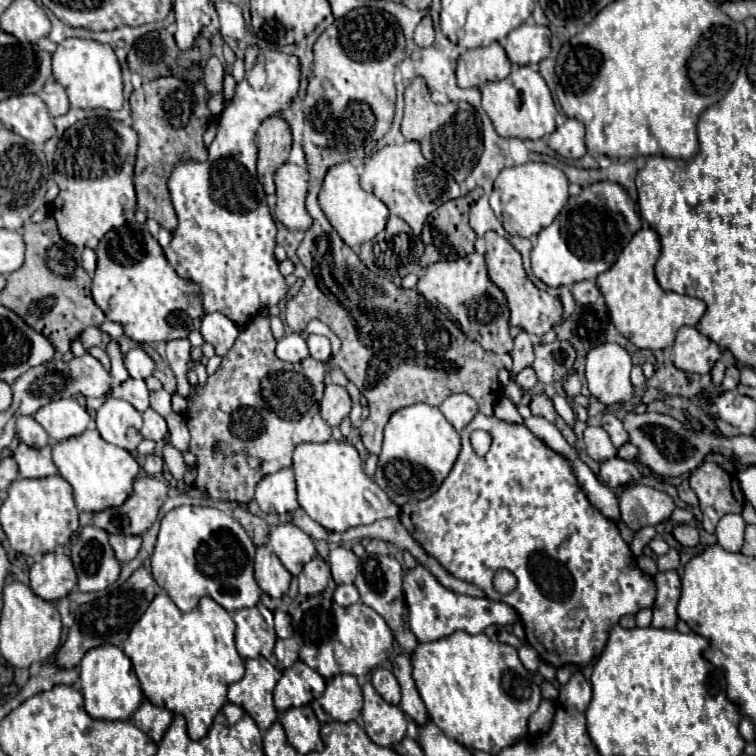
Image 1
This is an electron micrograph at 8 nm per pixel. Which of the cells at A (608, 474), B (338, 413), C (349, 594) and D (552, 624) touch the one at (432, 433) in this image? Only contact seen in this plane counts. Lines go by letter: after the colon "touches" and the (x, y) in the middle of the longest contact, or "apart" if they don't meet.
A: apart
B: apart
C: apart
D: touches (449, 471)

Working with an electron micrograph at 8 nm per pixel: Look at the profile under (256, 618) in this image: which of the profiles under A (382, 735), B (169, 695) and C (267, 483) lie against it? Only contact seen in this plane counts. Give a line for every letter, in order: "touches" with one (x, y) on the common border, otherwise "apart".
A: apart
B: touches (234, 639)
C: apart

